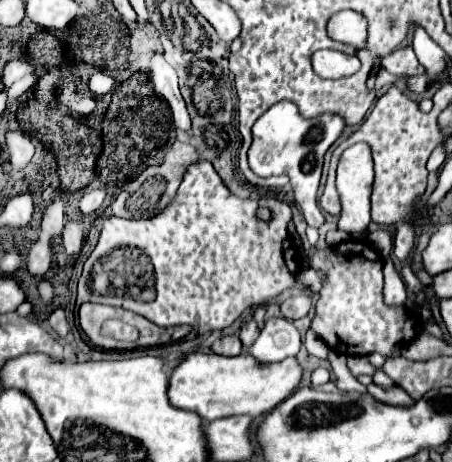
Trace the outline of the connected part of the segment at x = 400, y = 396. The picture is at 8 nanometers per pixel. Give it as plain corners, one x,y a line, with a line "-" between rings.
371,383
367,387
367,391
377,399
377,401
383,401
383,403
389,403
389,405
413,405
415,399
411,399
403,389
399,389
397,385
393,387
379,387
375,383

